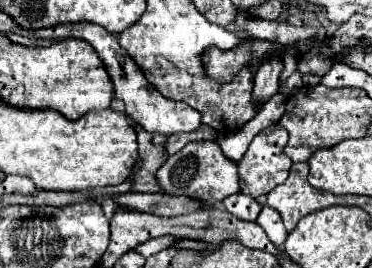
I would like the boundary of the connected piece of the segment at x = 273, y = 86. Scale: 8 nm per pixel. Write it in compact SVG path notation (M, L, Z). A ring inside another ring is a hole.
M271 59L271 63L259 65L253 81L253 105L257 111L279 91L281 71L283 71L283 63L279 63L279 59Z

